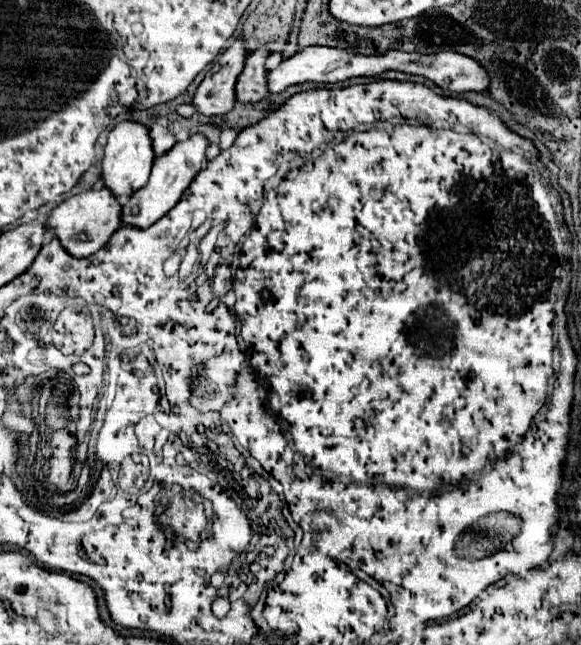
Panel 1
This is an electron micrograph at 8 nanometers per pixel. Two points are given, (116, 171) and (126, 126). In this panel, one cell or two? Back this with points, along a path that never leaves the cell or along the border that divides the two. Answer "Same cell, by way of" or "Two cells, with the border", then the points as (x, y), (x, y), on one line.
Same cell, by way of (127, 153)

